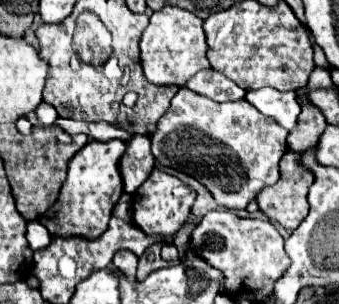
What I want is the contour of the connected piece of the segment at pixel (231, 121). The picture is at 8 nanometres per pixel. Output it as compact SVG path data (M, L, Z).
M180 87L170 103L170 109L160 117L156 131L150 135L150 143L152 155L160 165L174 167L178 171L188 169L188 173L196 177L222 207L246 209L246 205L256 199L260 189L264 189L266 185L274 185L280 179L278 161L288 151L286 135L288 131L282 129L282 125L262 115L246 99L234 103L216 103L212 99L192 93L186 87Z

